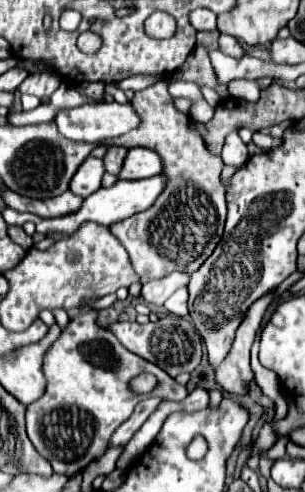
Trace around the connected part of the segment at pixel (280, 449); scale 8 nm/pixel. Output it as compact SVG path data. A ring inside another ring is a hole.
M288 437L279 438L274 446L271 447L268 451L262 452L261 456L267 457L273 461L283 458L286 455L286 445L288 442Z

